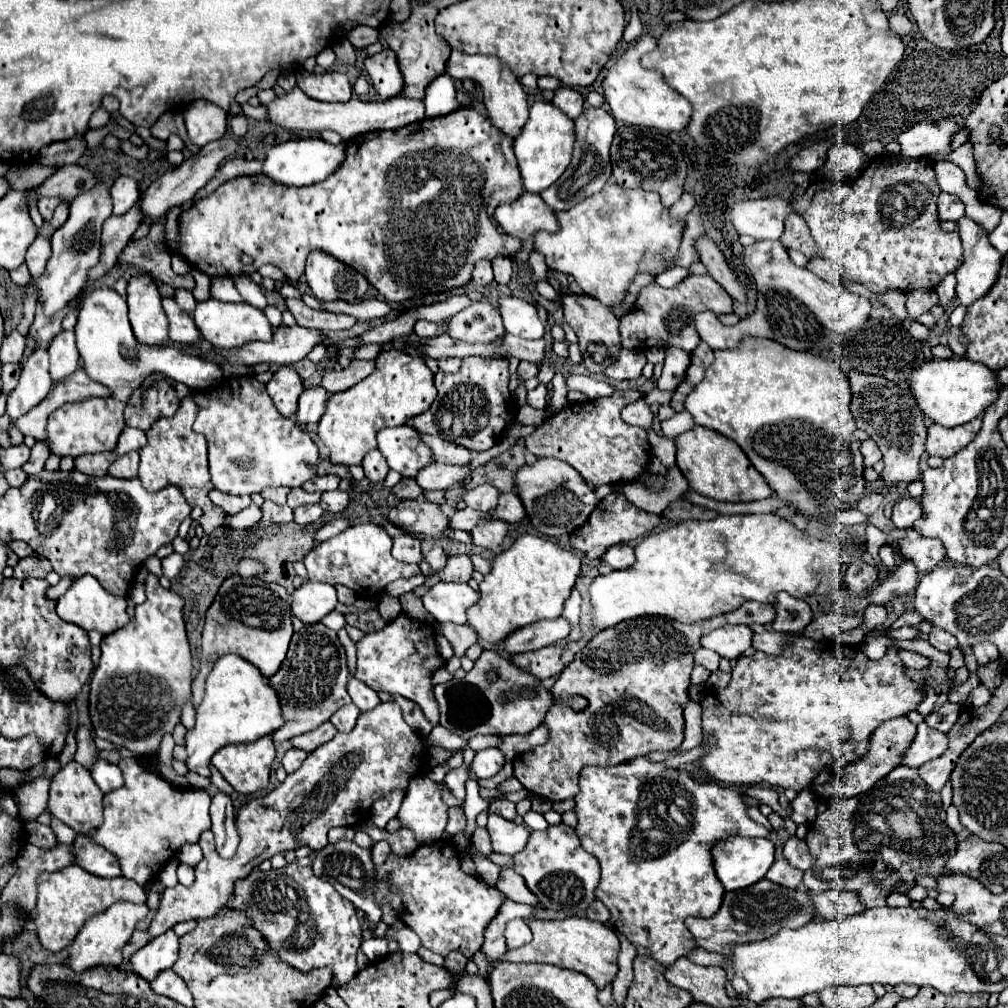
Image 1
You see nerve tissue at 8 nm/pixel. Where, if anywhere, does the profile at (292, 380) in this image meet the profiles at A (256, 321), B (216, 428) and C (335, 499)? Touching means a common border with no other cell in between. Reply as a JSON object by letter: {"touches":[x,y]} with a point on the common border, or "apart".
{"A":"apart","B":{"touches":[274,404]},"C":"apart"}

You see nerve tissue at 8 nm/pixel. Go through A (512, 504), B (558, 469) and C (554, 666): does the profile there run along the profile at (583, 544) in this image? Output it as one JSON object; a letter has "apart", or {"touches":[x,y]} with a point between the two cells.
{"A":"apart","B":{"touches":[586,519]},"C":"apart"}

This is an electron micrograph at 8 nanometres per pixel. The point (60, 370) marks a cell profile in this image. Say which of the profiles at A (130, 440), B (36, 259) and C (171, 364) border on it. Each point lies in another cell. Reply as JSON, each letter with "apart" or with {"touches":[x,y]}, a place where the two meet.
{"A":"apart","B":"apart","C":{"touches":[77,348]}}

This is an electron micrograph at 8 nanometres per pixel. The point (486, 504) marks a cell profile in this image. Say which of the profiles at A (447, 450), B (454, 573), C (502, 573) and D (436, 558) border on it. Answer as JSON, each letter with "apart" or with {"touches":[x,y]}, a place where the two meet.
{"A":"apart","B":"apart","C":"apart","D":"apart"}

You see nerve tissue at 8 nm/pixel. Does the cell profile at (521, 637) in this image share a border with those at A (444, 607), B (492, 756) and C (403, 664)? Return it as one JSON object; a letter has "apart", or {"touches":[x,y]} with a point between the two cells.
{"A":"apart","B":"apart","C":"apart"}

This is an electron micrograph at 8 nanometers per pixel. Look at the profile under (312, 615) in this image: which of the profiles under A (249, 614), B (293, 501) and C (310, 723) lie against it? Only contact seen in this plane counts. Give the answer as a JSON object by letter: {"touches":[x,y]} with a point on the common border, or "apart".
{"A":{"touches":[290,604]},"B":"apart","C":{"touches":[312,623]}}

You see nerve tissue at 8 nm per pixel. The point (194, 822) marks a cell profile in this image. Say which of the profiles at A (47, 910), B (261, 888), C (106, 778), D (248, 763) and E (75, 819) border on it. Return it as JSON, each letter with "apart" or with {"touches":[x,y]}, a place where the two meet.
{"A":{"touches":[134,881]},"B":"apart","C":{"touches":[123,780]},"D":"apart","E":{"touches":[103,815]}}

